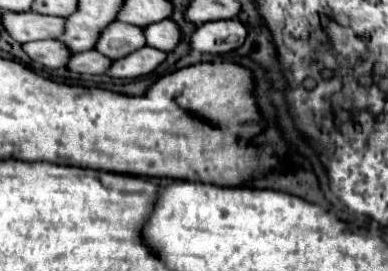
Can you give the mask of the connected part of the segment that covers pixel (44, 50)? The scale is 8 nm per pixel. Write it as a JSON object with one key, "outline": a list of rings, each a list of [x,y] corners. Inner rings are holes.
{"outline":[[[39,40],[21,46],[23,52],[37,64],[45,68],[61,68],[67,64],[71,52],[57,40]]]}

